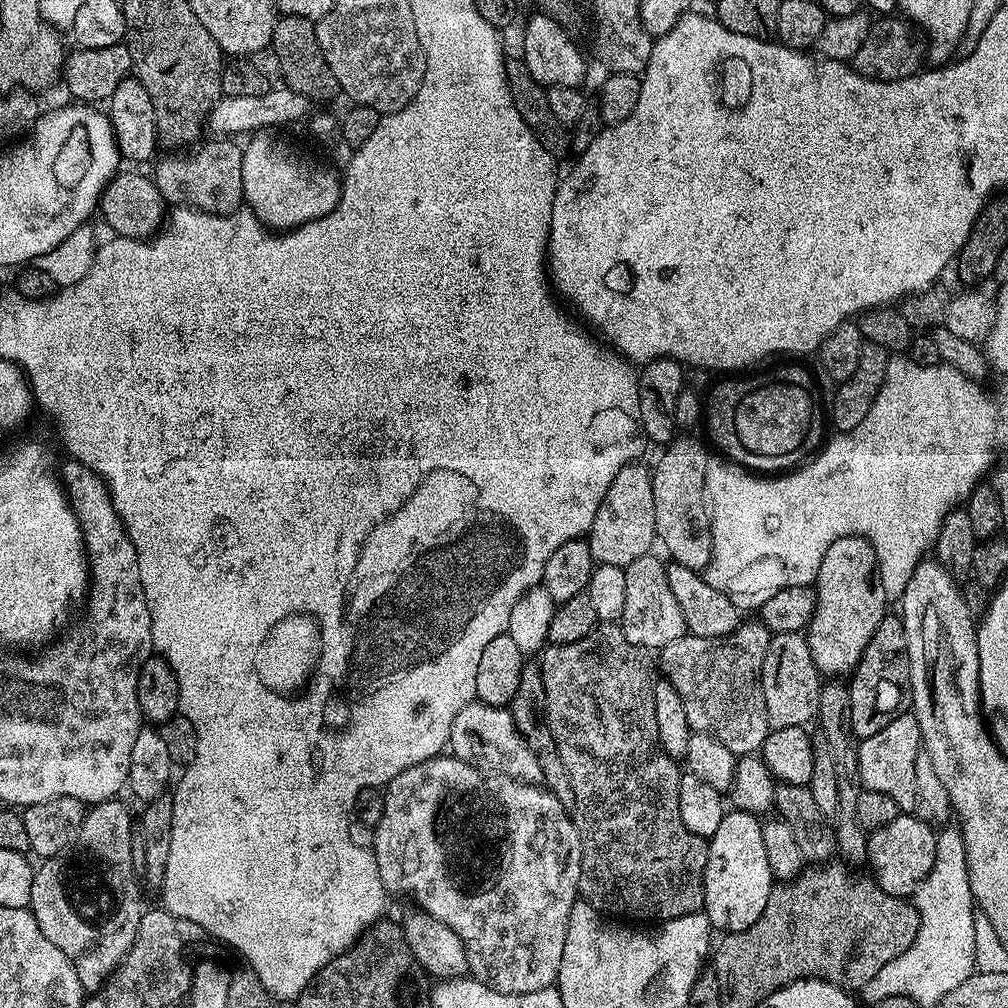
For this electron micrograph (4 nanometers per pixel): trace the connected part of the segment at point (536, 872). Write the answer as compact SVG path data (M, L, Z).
M441 754L433 760L418 762L418 766L410 766L410 770L402 770L402 774L398 774L386 785L383 797L382 818L374 826L374 851L384 889L390 894L396 895L397 892L400 896L413 896L423 911L438 918L438 922L446 922L446 926L450 926L450 930L454 930L454 934L462 938L464 949L468 951L468 966L475 979L489 984L499 992L537 992L553 987L558 966L562 962L562 946L566 946L566 926L570 922L570 910L576 904L580 891L582 846L569 809L564 808L562 802L558 802L558 798L554 798L554 794L540 784L527 784L509 776L481 772L476 765L467 764L451 754Z

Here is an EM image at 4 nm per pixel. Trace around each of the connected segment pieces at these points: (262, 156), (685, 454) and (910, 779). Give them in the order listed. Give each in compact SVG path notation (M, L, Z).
M257 131L243 145L244 204L272 230L297 228L334 211L340 201L341 177L320 164L303 160L286 141L272 136L271 131Z
M677 435L672 443L663 449L664 452L651 469L652 489L654 490L654 522L659 543L669 552L671 559L682 566L695 570L707 568L712 561L712 521L706 499L706 466L710 453L692 436Z
M911 711L904 712L890 726L882 726L878 734L870 734L870 738L860 740L856 749L857 770L861 785L867 791L886 794L894 798L901 813L908 814L916 807L917 775L915 762L922 750L918 718Z

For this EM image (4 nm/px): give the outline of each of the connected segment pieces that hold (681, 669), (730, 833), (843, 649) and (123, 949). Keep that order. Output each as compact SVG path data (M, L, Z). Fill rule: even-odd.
M759 622L741 623L728 636L702 638L686 634L664 648L659 649L660 668L663 679L671 682L686 706L686 722L690 722L693 732L708 732L726 746L737 758L756 754L763 749L764 739L768 736L770 725L766 714L766 698L762 694L762 662L770 646L773 633Z
M725 811L718 830L708 840L708 861L704 875L704 907L713 929L721 933L746 930L758 922L766 910L766 898L774 887L770 862L766 862L766 845L762 842L761 821L751 812Z
M861 536L838 538L822 558L814 587L816 613L806 629L810 654L825 677L847 677L858 666L878 622L889 611L890 597L884 592L874 546Z
M123 799L104 800L91 805L84 813L80 832L70 847L58 856L49 856L44 864L35 869L30 890L31 910L42 934L70 958L78 978L85 990L99 990L105 987L109 976L124 961L138 934L138 922L142 915L140 908L140 886L138 873L134 870L131 854L131 836L134 831L132 812L123 804Z

